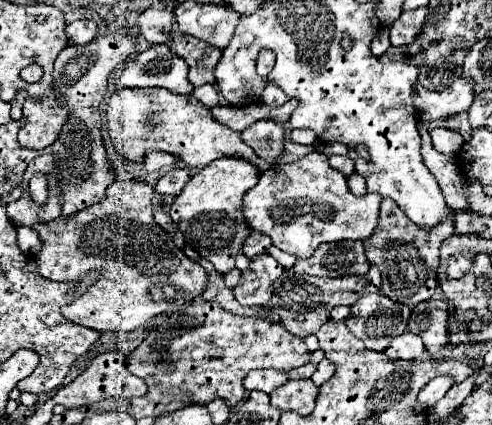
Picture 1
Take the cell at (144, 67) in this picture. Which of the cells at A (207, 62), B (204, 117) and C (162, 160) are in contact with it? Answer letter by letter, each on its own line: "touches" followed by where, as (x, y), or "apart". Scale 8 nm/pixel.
A: touches (185, 63)
B: touches (169, 90)
C: apart

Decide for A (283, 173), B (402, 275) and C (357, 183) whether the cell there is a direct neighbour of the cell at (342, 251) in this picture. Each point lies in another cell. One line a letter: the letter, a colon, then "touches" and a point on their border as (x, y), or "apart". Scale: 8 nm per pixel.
A: touches (330, 242)
B: touches (365, 254)
C: apart

